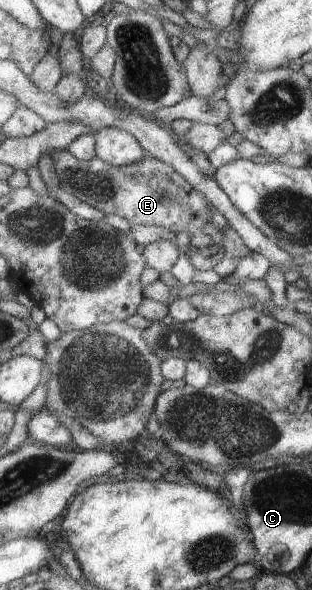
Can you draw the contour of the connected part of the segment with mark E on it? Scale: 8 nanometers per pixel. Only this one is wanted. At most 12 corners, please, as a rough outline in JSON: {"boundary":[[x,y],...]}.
{"boundary":[[50,148],[62,190],[134,226],[213,244],[207,198],[162,159]]}

